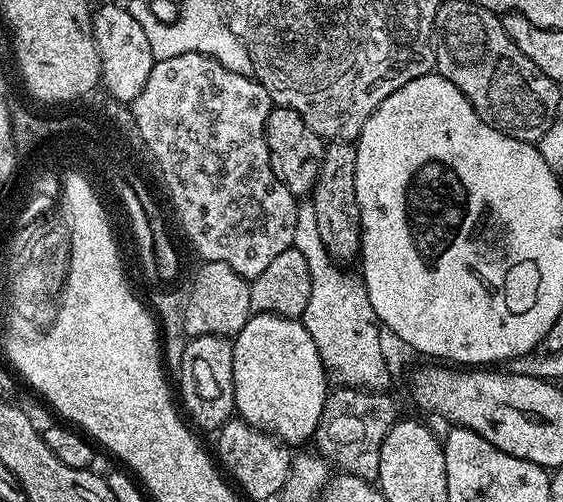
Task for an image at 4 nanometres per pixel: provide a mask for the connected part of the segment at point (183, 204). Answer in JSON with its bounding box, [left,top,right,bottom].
[130,53,299,281]

